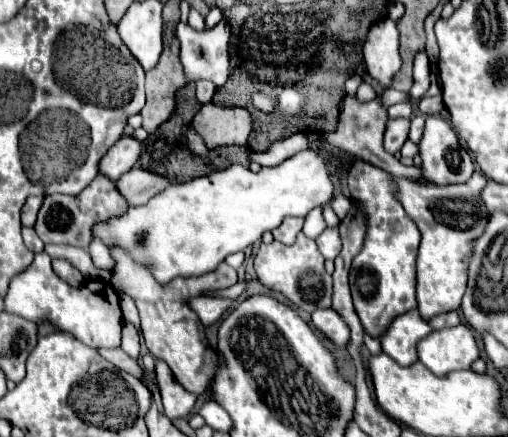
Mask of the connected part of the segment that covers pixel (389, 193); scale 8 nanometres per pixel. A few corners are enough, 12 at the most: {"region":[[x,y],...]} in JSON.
{"region":[[355,160],[369,220],[351,294],[365,334],[417,308],[421,234],[385,170]]}

